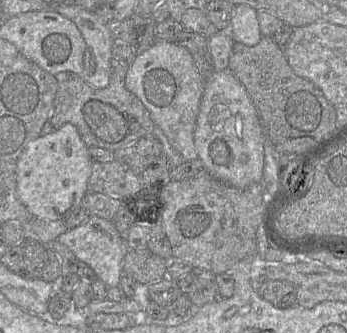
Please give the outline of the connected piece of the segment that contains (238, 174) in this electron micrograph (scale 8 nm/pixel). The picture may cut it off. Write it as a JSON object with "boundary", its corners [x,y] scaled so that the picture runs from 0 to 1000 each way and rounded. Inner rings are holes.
{"boundary":[[[654,204],[594,234],[559,387],[571,474],[597,517],[663,559],[706,568],[752,547],[761,508],[764,402],[738,318],[700,252]]]}

